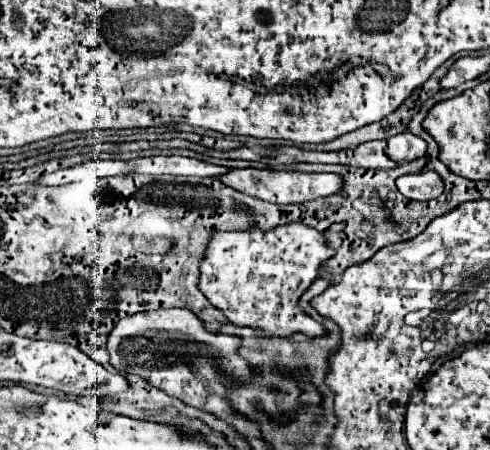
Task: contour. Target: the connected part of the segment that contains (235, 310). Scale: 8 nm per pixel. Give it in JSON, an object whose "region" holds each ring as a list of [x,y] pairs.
{"region":[[[285,224],[275,230],[247,230],[247,232],[219,232],[209,240],[205,260],[201,262],[199,288],[209,298],[209,302],[223,310],[229,322],[239,326],[253,326],[263,330],[267,336],[289,336],[293,332],[303,332],[309,336],[325,334],[325,328],[309,318],[299,306],[299,296],[309,288],[317,276],[317,268],[323,260],[333,256],[333,250],[325,246],[325,238],[305,224]]]}

